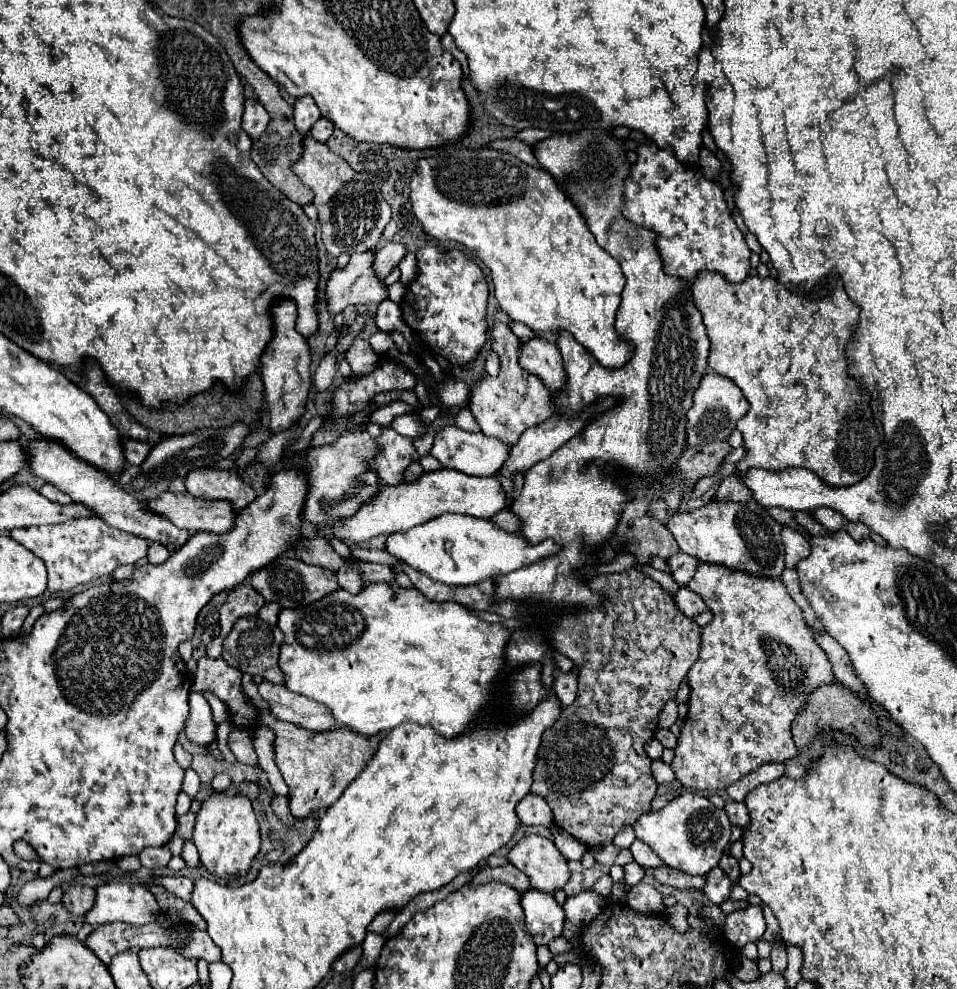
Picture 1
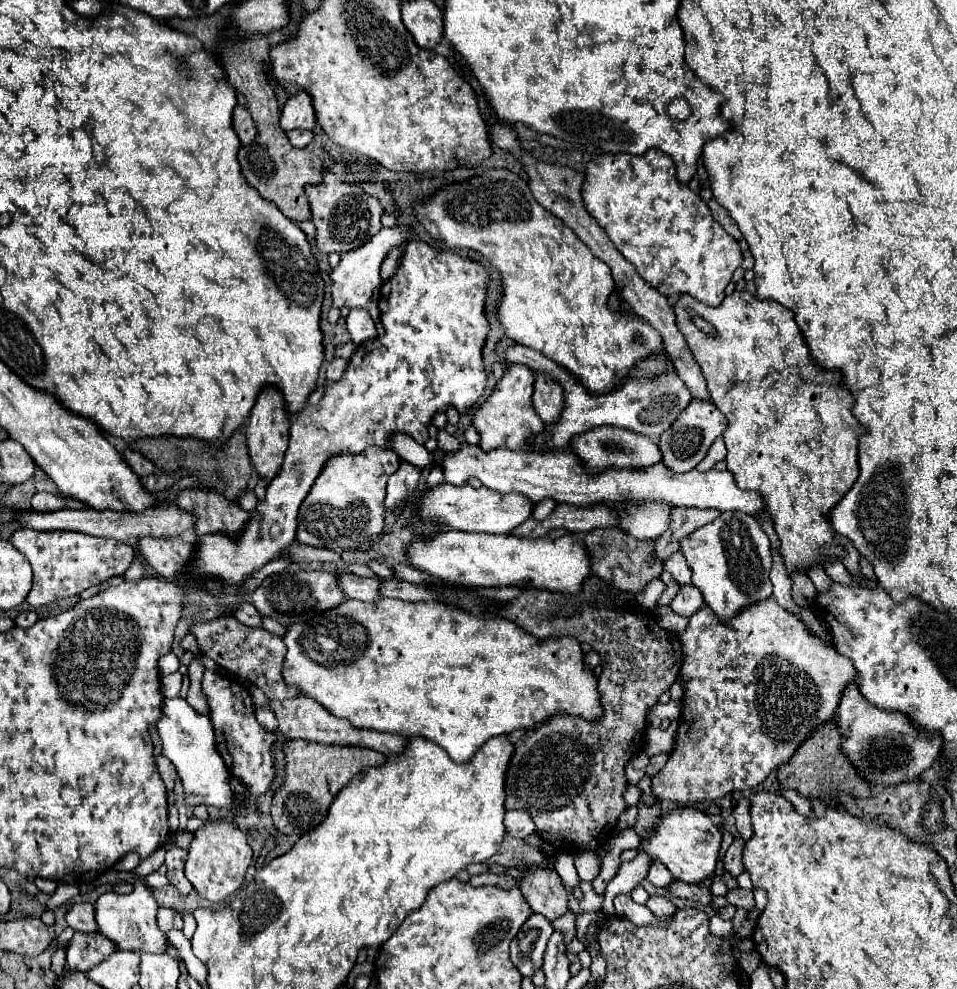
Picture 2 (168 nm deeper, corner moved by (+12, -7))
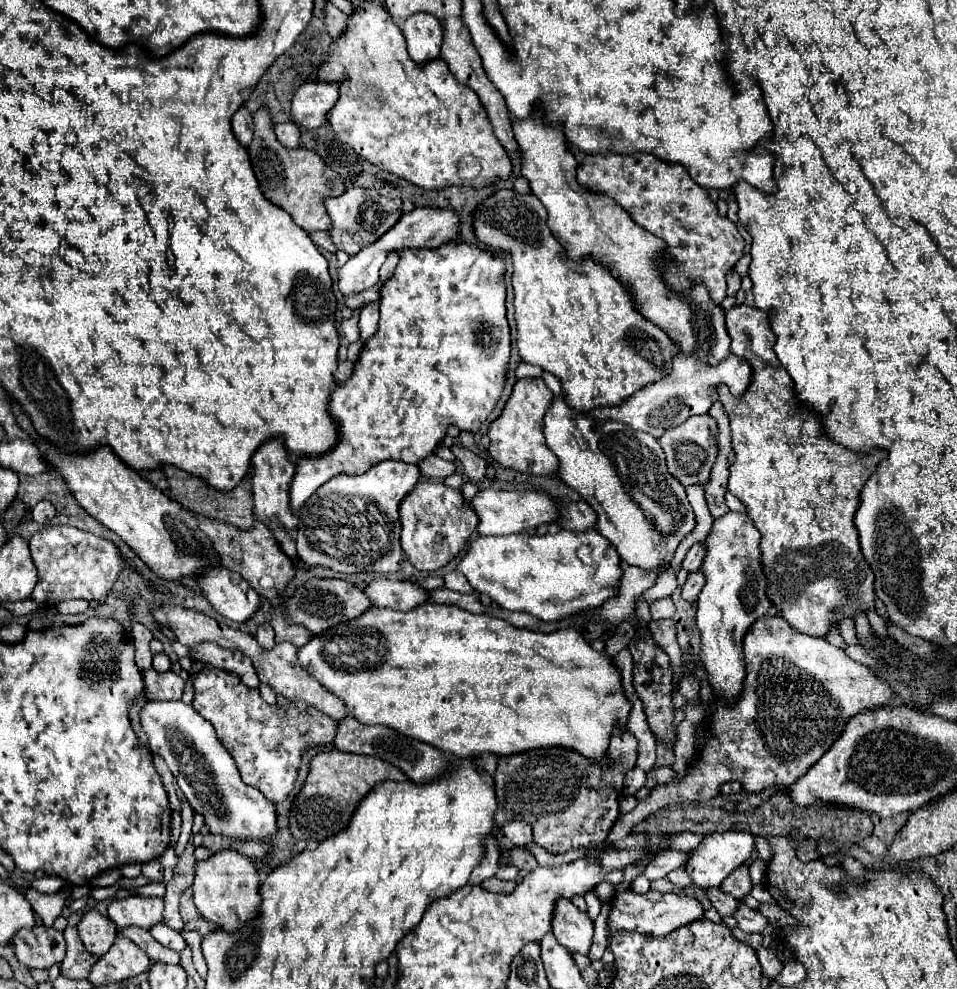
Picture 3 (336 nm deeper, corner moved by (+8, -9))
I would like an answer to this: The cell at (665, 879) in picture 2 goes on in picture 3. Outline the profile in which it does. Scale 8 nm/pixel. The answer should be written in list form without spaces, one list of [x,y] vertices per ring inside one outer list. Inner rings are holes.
[[[680,868],[680,870],[674,870],[674,872],[670,872],[668,876],[666,876],[672,884],[676,884],[676,886],[680,886],[680,888],[688,888],[690,886],[690,878],[688,878],[688,874],[684,872],[684,868]]]

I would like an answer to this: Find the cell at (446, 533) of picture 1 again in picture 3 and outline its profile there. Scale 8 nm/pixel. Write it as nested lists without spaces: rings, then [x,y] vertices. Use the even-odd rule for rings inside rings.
[[[560,530],[544,536],[478,536],[456,570],[468,578],[478,594],[488,594],[498,606],[516,612],[530,612],[544,622],[562,620],[600,606],[618,592],[622,576],[620,558],[614,546],[596,530]],[[580,546],[590,546],[594,564],[584,564],[578,558],[576,552]]]

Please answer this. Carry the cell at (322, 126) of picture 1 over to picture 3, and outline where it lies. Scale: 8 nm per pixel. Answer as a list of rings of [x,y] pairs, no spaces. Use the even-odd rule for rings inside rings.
[[[286,122],[286,124],[276,124],[274,126],[274,132],[276,132],[276,138],[280,140],[282,146],[286,148],[298,148],[300,146],[300,130],[294,122]]]

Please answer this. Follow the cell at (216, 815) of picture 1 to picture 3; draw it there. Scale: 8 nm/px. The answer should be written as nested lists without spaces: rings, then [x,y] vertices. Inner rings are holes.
[[[232,848],[212,852],[210,858],[200,860],[196,864],[196,874],[194,874],[194,884],[192,884],[194,904],[206,920],[216,922],[220,928],[228,932],[234,932],[246,920],[256,916],[258,906],[260,906],[258,888],[260,888],[260,872],[256,864],[248,856]]]

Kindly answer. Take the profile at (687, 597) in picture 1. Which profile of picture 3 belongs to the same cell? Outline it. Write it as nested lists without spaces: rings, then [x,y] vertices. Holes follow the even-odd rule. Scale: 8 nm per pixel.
[[[700,570],[688,574],[686,584],[682,586],[682,598],[688,600],[688,602],[692,602],[692,604],[696,604],[696,598],[698,598],[698,594],[702,592],[704,584],[706,584],[706,578],[704,578],[704,574],[702,574]]]

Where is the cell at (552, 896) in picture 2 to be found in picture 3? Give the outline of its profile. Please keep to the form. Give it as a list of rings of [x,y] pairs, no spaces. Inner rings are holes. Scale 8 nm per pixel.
[[[568,898],[556,902],[556,914],[552,918],[552,932],[556,940],[566,946],[570,952],[586,954],[594,936],[594,922],[588,912],[578,910]]]

